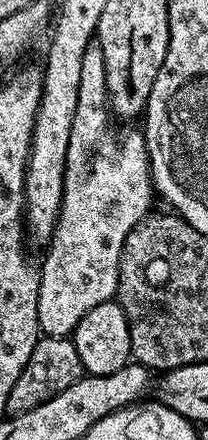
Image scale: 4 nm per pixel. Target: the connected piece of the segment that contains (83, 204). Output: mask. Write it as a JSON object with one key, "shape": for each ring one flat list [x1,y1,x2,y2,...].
{"shape":[[92,42,86,45,86,57,82,57,82,81,78,89,78,109,74,113,74,125,70,129,70,145,66,149,66,173,64,174,64,196,60,206,60,220,56,222,56,228,52,234,51,243,47,244,44,255,44,264,39,264,38,274,40,276,40,296,38,297,38,321,40,322,41,332,48,337,68,337,75,331,78,321,94,309,94,305,102,305,109,302,115,296,118,277,120,276,120,258,122,249,128,234,134,229,153,210,152,195,154,199,154,188,152,185,152,168,148,165,148,146,144,144,144,136,139,130,132,131,125,139,119,139,116,131,112,128,113,112,110,110,108,93,104,89,104,78,106,77,106,61,102,57,100,44]]}

